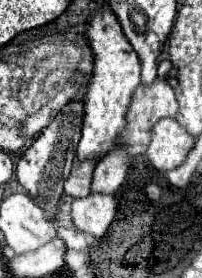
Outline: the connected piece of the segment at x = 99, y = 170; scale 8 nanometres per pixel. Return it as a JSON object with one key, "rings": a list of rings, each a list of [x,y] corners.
{"rings":[[[111,151],[109,155],[105,155],[103,161],[99,161],[95,167],[91,191],[115,193],[127,175],[129,163],[131,163],[131,157],[125,155],[123,151]]]}

